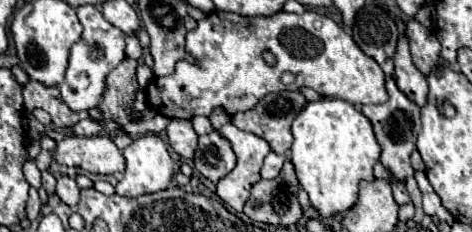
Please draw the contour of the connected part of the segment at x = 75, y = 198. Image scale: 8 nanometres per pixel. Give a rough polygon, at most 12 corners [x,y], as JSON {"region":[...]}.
{"region":[[63,175],[57,181],[57,195],[69,207],[79,203],[75,179]]}

